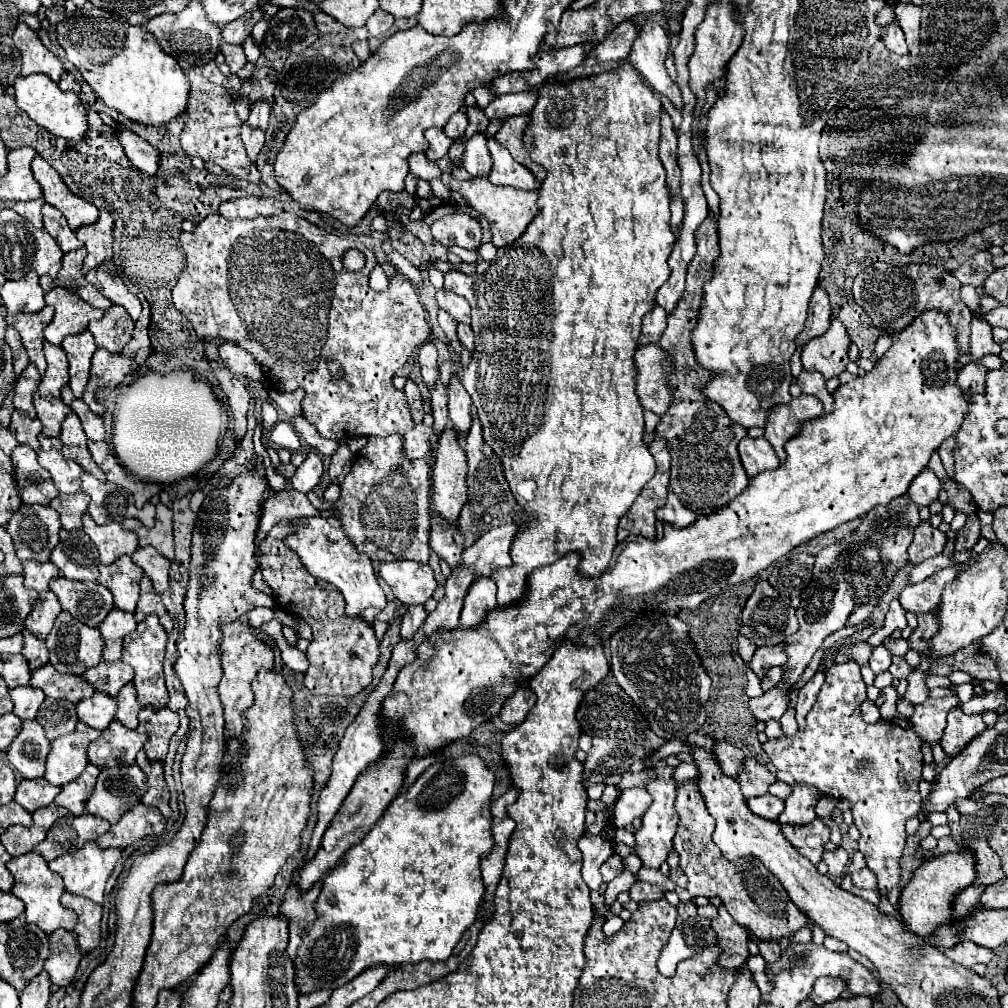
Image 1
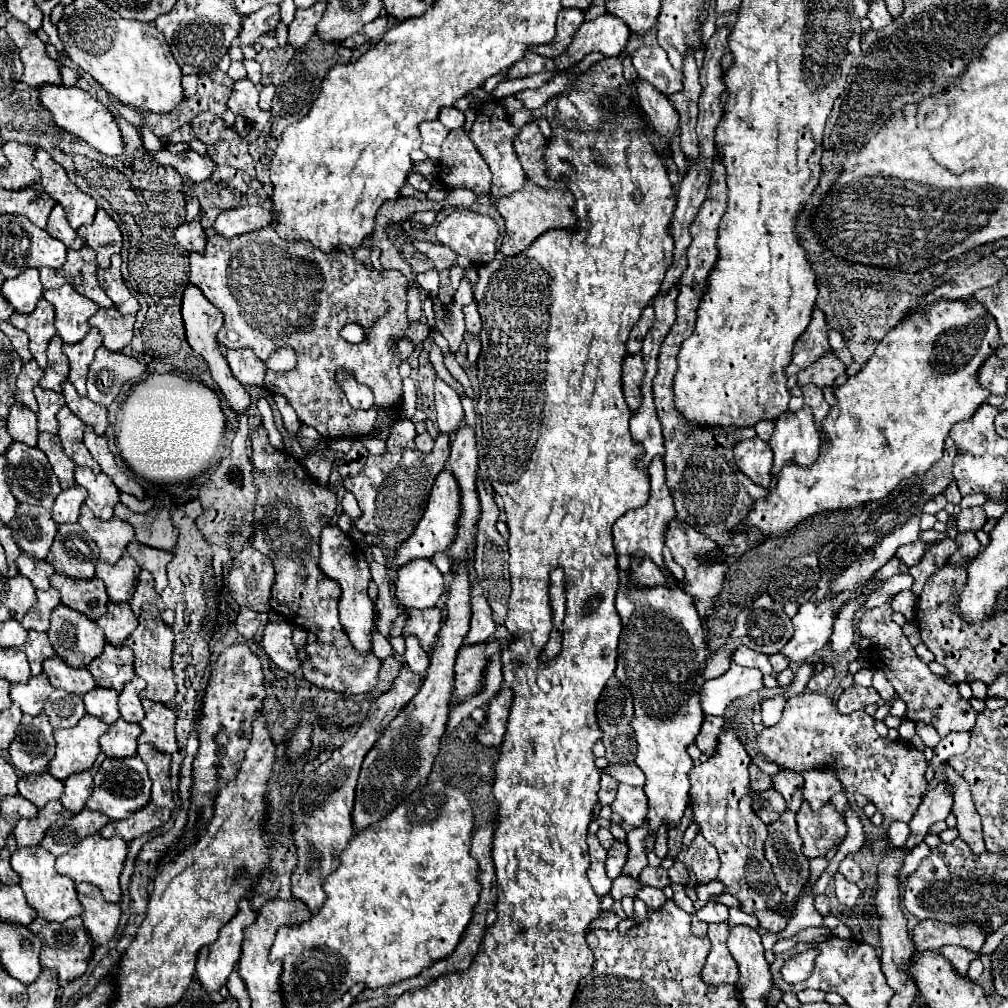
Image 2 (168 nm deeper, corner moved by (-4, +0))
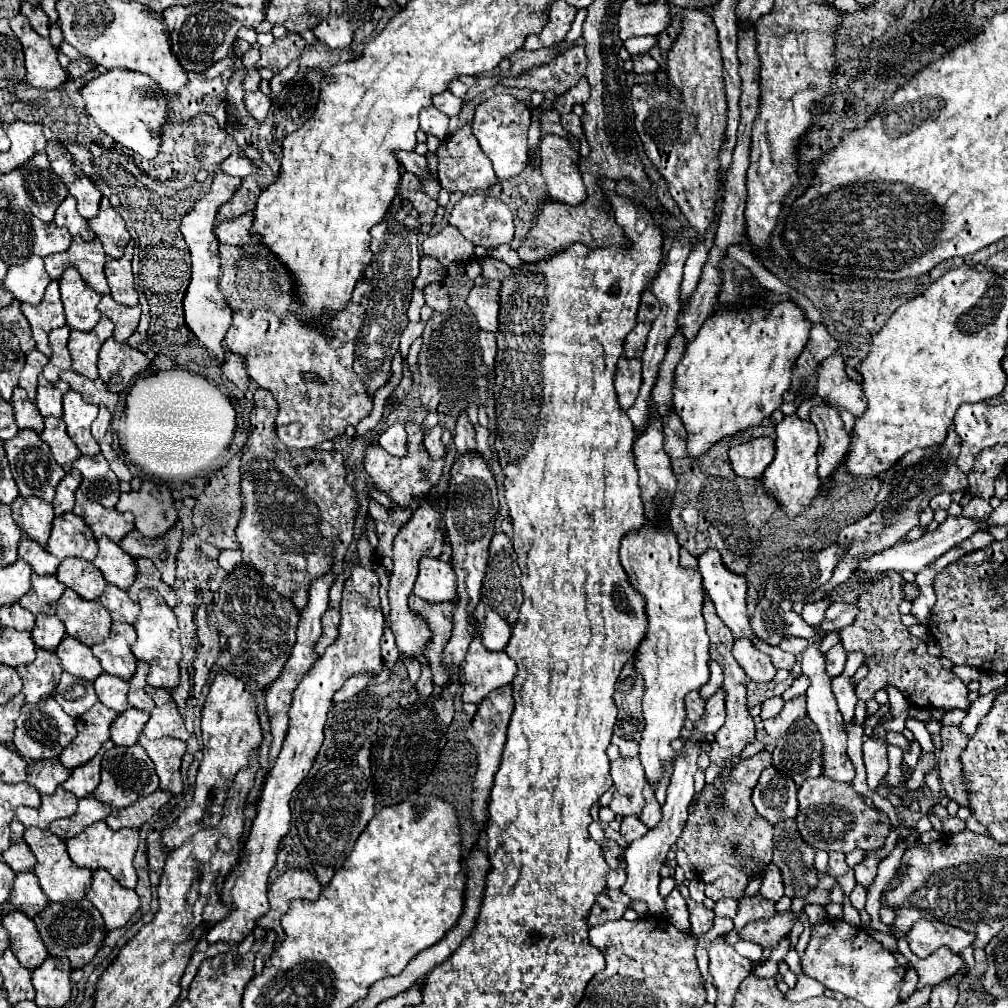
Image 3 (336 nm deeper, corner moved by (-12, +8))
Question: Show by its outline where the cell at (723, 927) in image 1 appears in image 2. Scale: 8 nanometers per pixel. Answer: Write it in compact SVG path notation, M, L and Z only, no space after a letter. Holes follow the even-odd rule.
M728 922L710 924L710 928L708 928L708 940L712 942L712 948L708 952L708 960L702 970L702 980L708 986L718 986L718 984L736 986L736 982L740 978L738 964L736 964L736 960L732 960L732 954L726 948L728 932L730 932Z

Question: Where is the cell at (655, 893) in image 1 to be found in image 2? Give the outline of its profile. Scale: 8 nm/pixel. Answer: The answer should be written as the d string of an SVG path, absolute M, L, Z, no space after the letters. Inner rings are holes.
M642 886L642 888L640 888L640 896L638 896L638 898L640 898L640 900L644 900L644 904L646 904L648 908L652 908L652 910L662 908L662 904L666 902L664 892L662 892L660 888L652 888L652 886Z

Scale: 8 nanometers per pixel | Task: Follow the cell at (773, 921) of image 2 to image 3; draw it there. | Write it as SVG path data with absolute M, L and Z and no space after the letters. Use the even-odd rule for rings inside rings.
M774 864L768 866L768 872L766 872L766 876L762 880L762 886L760 886L760 894L766 900L772 900L772 902L778 902L784 896L782 876L780 876L780 872L778 872L778 868Z

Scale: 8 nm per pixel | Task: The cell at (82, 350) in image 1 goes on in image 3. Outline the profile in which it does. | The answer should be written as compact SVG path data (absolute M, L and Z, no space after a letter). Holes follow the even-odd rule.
M102 316L96 328L92 328L90 332L72 330L70 342L68 342L68 348L72 352L72 370L78 374L84 374L90 380L96 380L98 352L100 352L100 346L112 336L112 332L114 332L114 324L106 316Z

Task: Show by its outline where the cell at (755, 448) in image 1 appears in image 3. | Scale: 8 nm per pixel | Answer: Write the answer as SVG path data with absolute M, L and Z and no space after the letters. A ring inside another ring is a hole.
M754 438L750 442L742 442L730 448L728 458L732 464L732 470L742 478L762 478L764 468L772 462L772 456L776 454L774 438Z

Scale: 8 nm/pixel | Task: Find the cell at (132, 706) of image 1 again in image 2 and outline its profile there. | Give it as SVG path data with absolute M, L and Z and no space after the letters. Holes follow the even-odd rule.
M142 678L130 680L120 692L120 714L126 722L140 722L144 718L144 710L140 704L140 692L146 688Z

